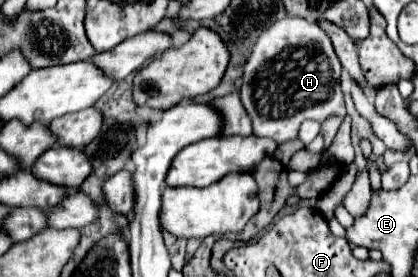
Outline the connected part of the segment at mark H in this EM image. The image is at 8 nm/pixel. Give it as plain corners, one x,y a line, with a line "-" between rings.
283,18
257,40
243,72
241,102
251,116
253,132
283,144
297,136
303,120
323,122
327,116
345,116
339,86
341,64
325,30
303,18

